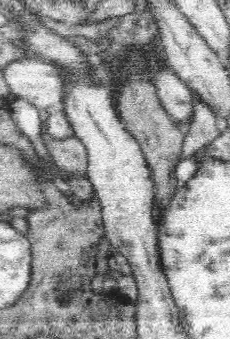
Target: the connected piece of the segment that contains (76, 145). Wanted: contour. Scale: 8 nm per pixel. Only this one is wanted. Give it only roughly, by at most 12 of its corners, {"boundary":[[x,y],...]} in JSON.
{"boundary":[[75,135],[39,140],[60,169],[85,176],[87,150]]}

